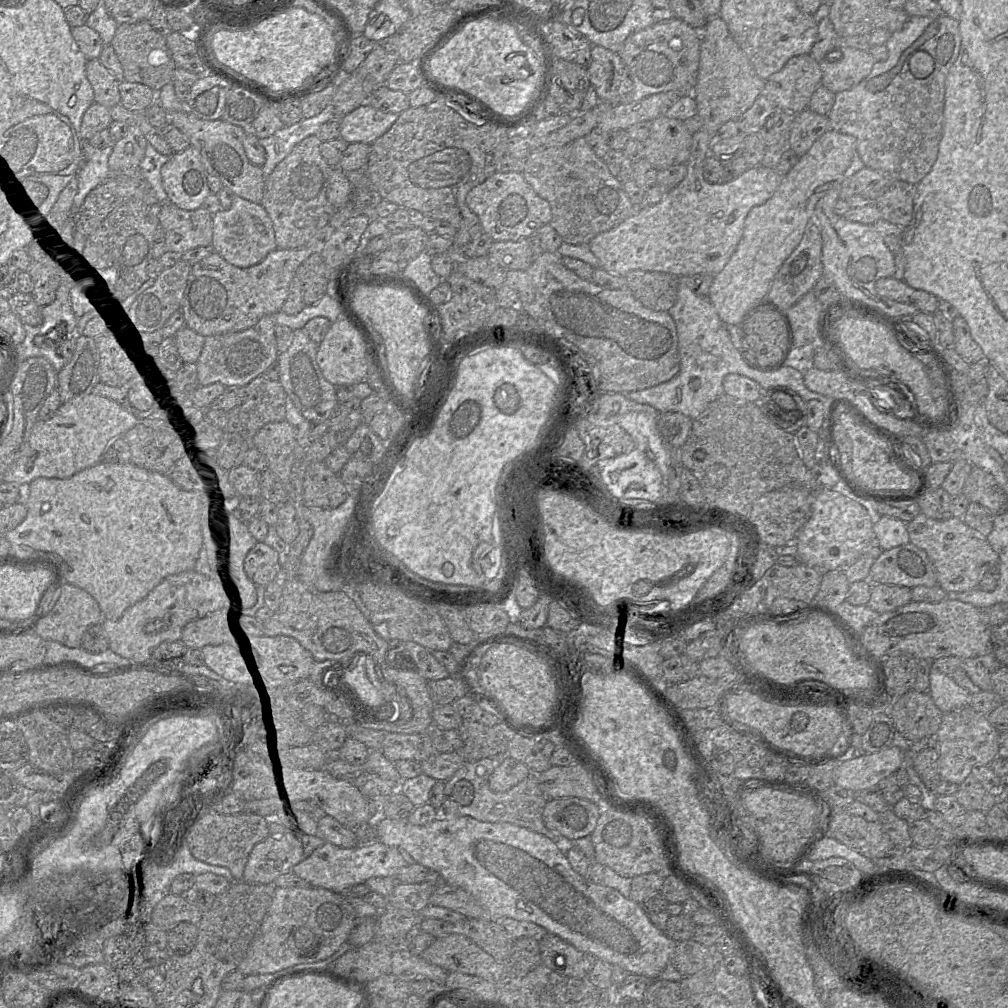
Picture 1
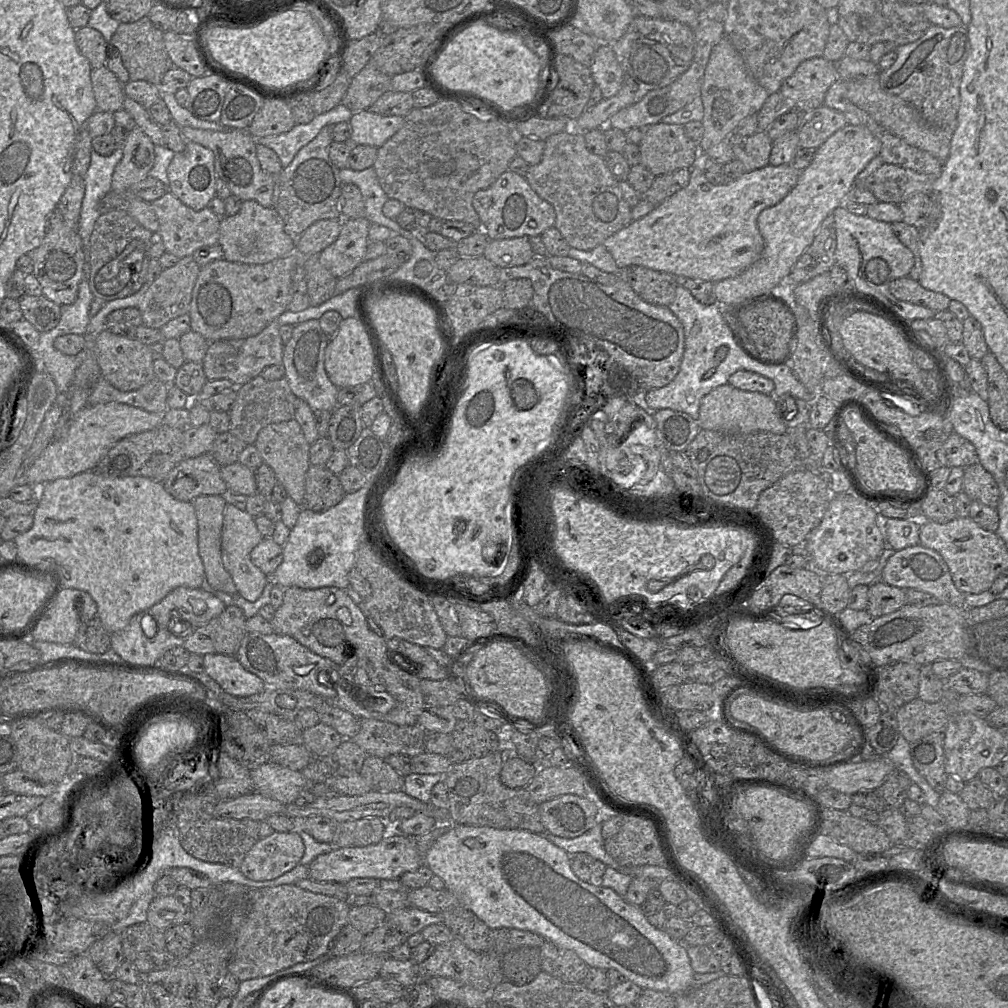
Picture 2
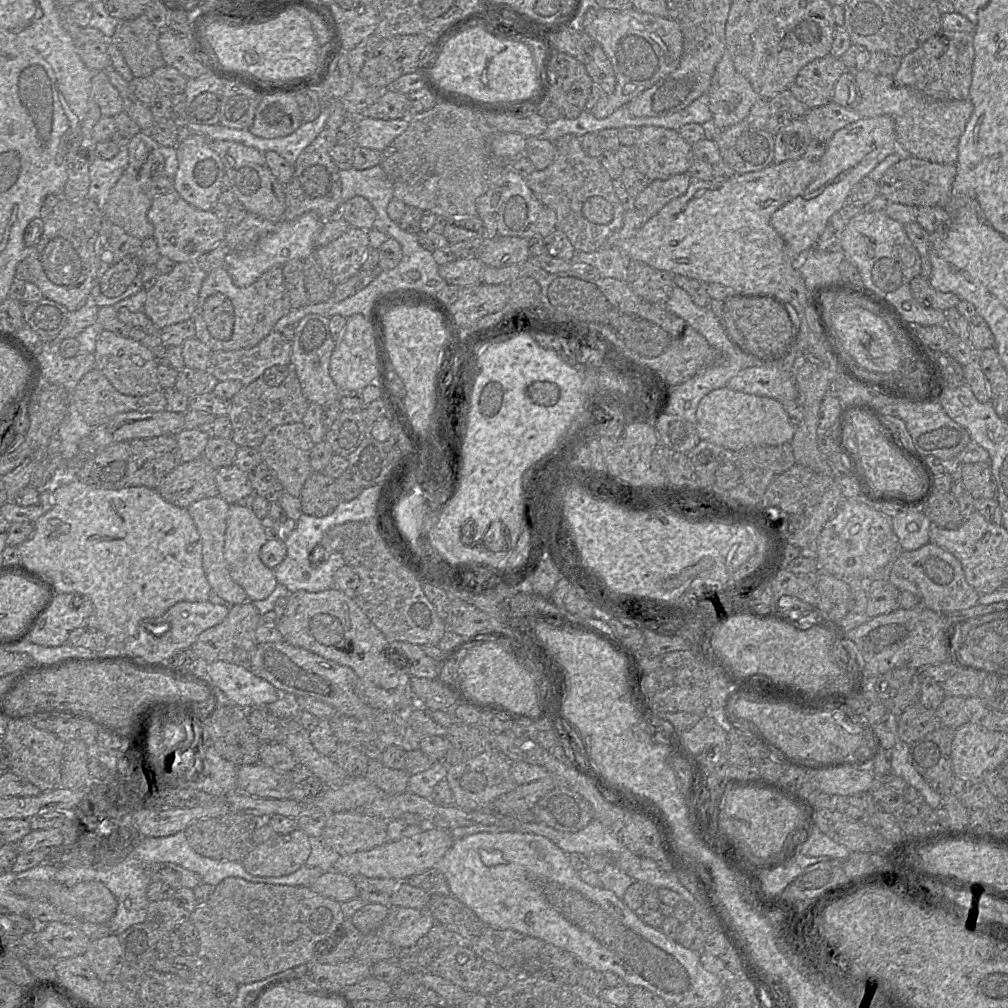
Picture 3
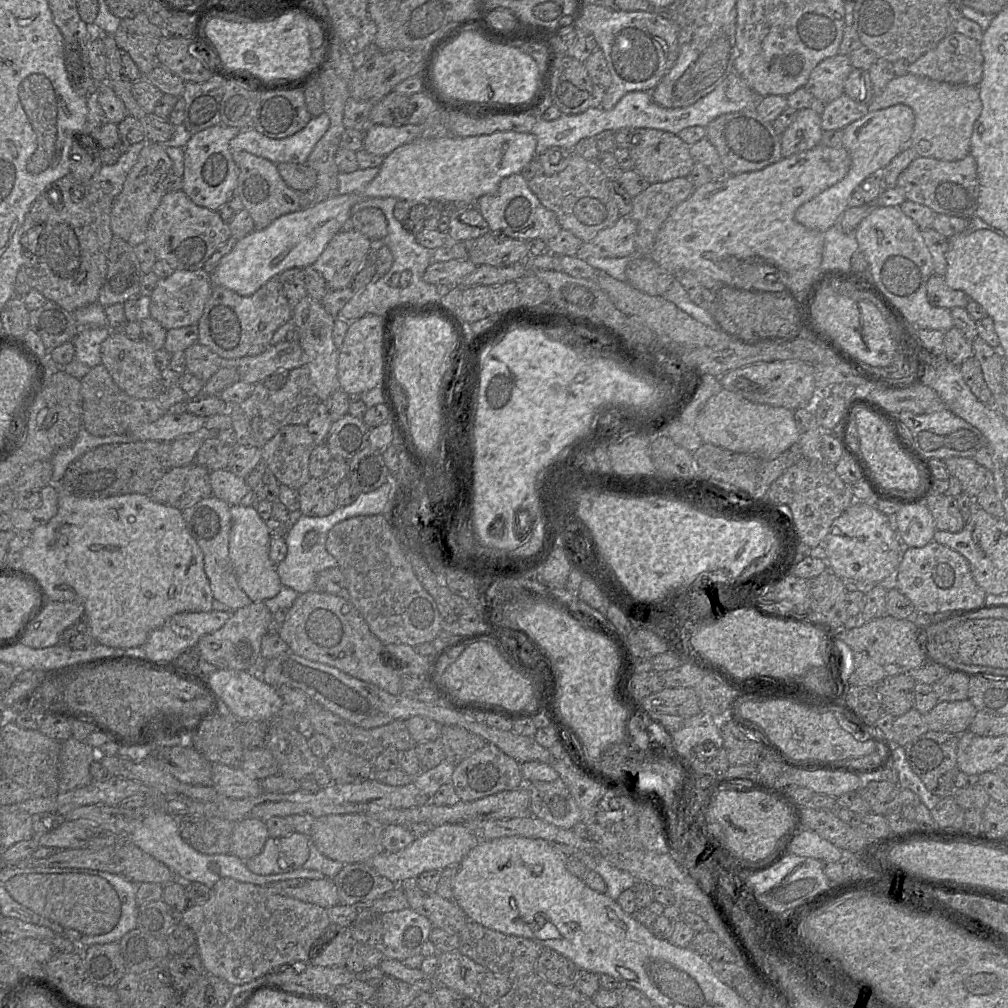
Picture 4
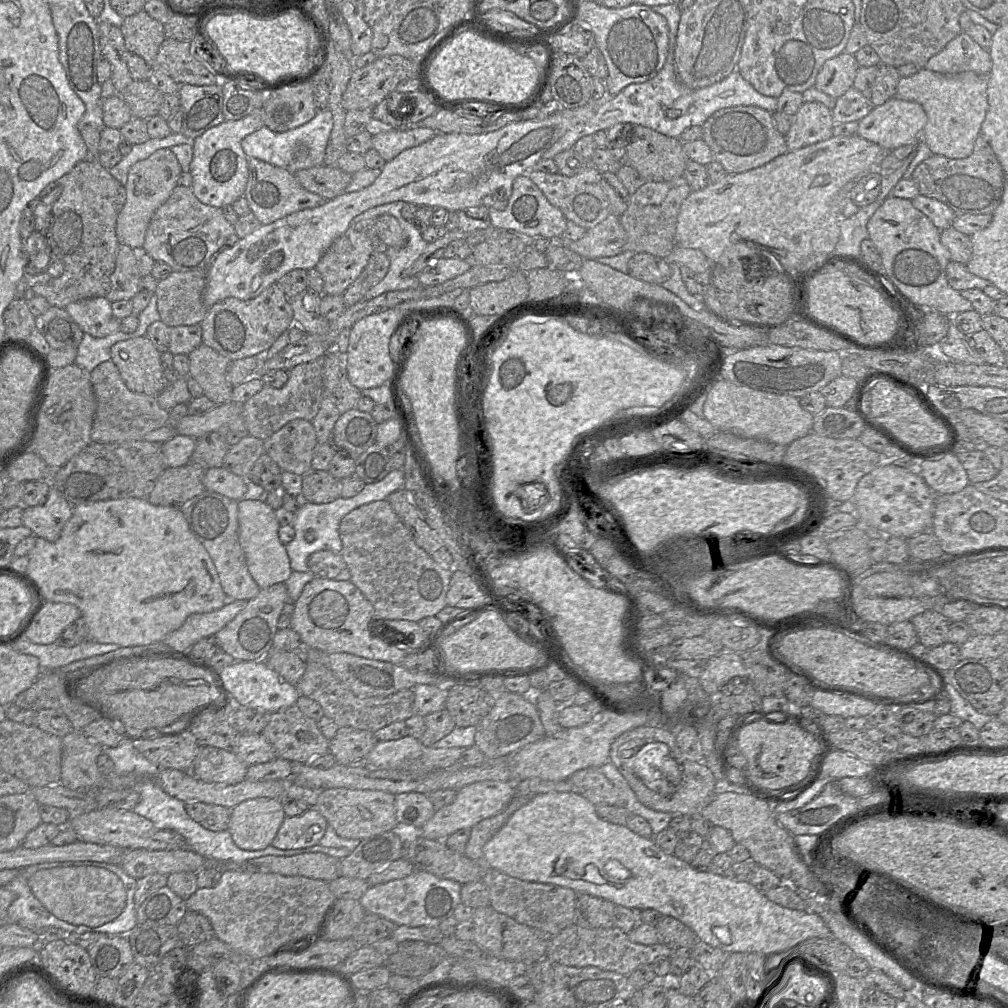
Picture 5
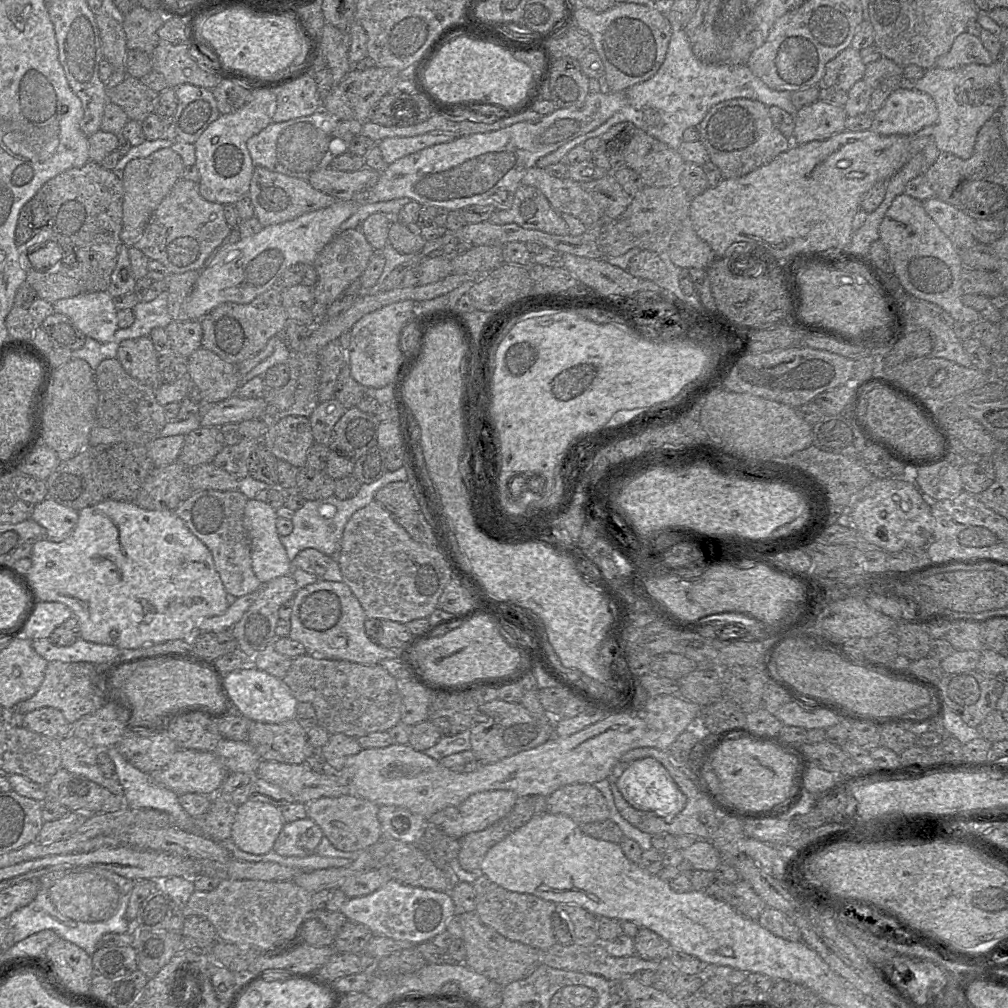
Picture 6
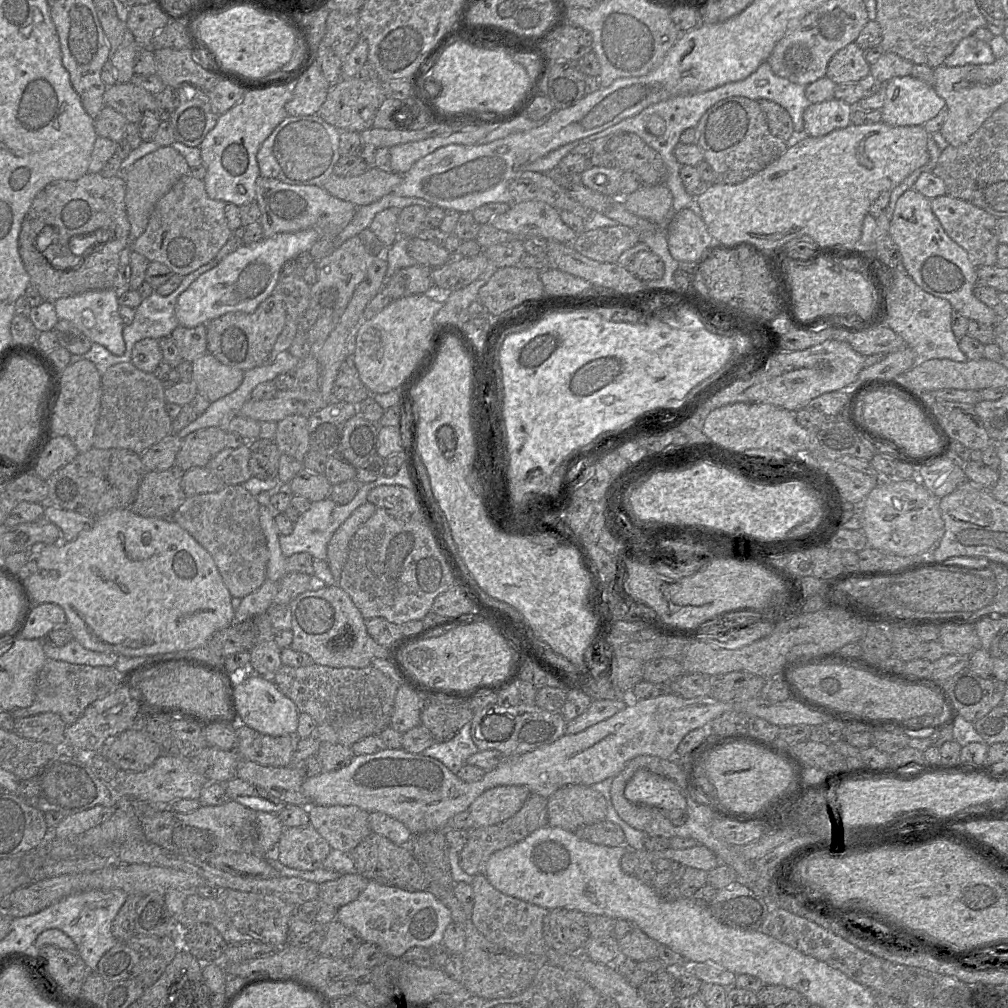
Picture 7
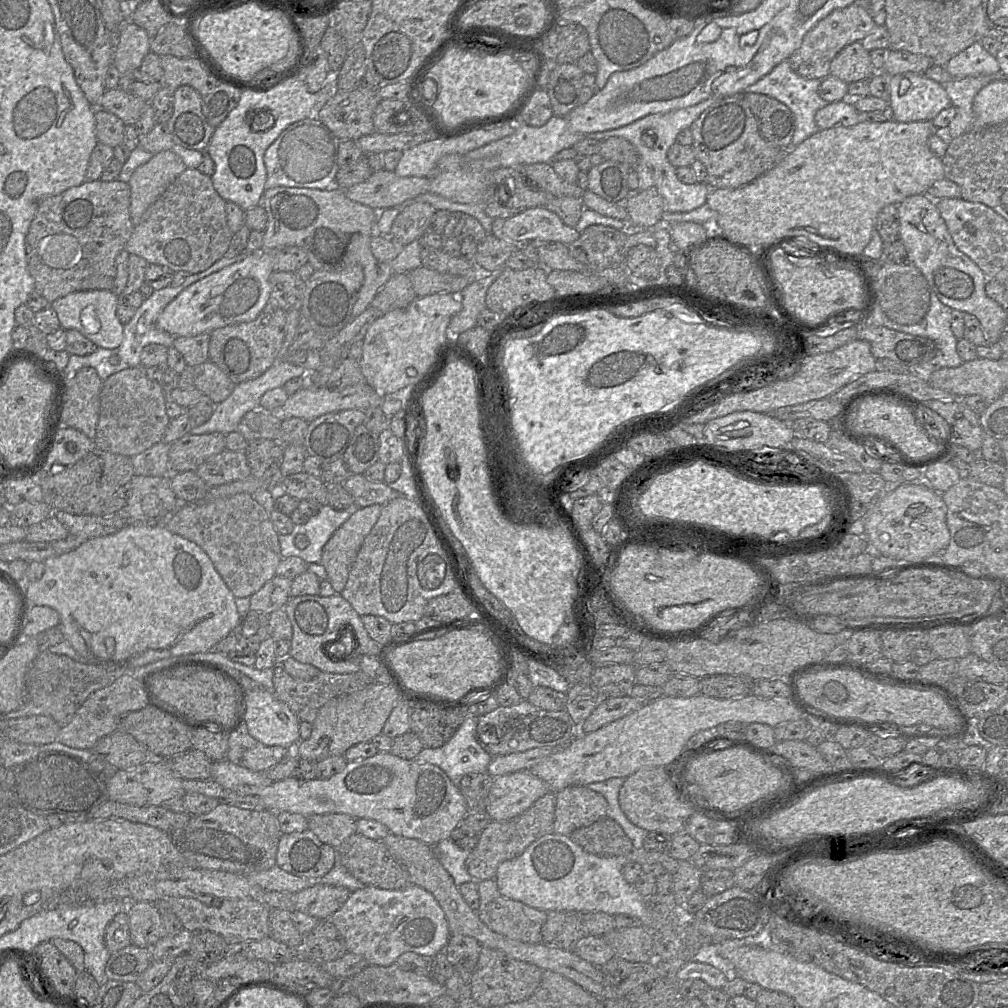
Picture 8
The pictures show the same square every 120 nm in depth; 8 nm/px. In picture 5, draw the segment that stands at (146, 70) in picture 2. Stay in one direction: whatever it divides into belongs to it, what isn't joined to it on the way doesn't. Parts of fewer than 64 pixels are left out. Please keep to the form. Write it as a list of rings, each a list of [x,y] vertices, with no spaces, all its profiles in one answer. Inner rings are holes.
[[[142,10],[124,17],[120,30],[127,51],[142,57],[150,67],[156,67],[155,58],[166,39],[163,21],[150,17]]]

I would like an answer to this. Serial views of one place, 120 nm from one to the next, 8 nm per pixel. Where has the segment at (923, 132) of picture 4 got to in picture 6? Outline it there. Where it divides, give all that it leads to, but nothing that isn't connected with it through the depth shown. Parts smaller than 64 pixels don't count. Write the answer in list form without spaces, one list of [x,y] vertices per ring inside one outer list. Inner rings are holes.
[[[1001,57],[990,65],[968,64],[952,69],[931,67],[921,79],[908,86],[928,93],[936,102],[939,116],[935,123],[933,140],[941,152],[949,152],[968,159],[974,152],[979,130],[990,118],[996,116],[1004,102],[1000,80],[1005,71]]]

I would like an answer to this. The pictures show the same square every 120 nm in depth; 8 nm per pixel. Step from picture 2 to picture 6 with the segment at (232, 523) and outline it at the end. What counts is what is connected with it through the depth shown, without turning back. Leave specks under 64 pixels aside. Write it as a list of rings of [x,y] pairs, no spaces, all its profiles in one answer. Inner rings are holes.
[[[256,498],[247,501],[244,511],[244,527],[250,541],[252,570],[262,585],[275,578],[289,575],[293,570],[292,561],[289,559],[277,532],[277,519],[276,510],[269,504]]]

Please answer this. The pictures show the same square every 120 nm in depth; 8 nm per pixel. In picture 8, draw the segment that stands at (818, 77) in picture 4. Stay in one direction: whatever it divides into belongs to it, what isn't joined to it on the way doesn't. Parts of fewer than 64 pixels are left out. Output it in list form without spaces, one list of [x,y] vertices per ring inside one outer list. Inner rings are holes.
[[[861,41],[844,47],[830,64],[830,75],[846,83],[871,78],[875,72],[870,59],[870,51],[862,46]]]

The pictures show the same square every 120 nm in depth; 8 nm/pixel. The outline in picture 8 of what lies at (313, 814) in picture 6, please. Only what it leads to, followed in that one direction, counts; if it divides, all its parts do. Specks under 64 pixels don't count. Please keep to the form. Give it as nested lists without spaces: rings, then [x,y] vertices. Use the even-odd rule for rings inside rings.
[[[345,813],[315,814],[308,818],[308,829],[321,842],[337,848],[345,839],[356,833],[356,820]]]

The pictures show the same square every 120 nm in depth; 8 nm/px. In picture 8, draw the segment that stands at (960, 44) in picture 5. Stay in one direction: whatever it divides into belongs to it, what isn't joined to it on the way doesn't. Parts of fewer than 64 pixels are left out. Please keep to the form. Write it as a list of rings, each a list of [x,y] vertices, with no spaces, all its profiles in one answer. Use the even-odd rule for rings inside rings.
[[[979,42],[953,56],[945,65],[947,72],[954,79],[993,75],[1000,73],[999,63]]]

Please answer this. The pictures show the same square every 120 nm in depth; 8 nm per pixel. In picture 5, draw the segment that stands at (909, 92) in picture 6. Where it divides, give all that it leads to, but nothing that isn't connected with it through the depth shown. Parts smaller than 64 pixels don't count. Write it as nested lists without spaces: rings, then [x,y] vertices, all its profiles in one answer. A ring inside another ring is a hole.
[[[891,97],[859,120],[857,135],[891,152],[921,140],[927,120],[927,114],[919,103]]]

